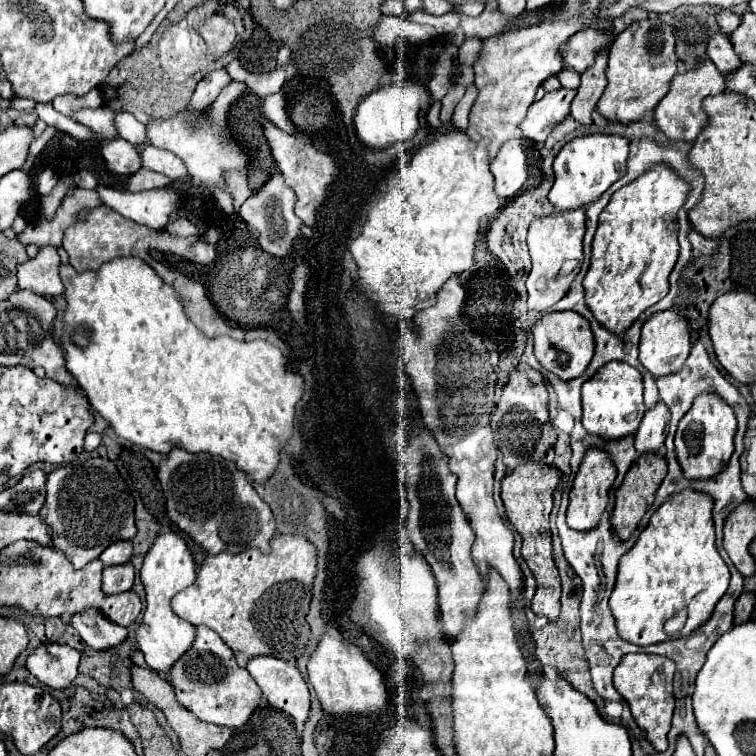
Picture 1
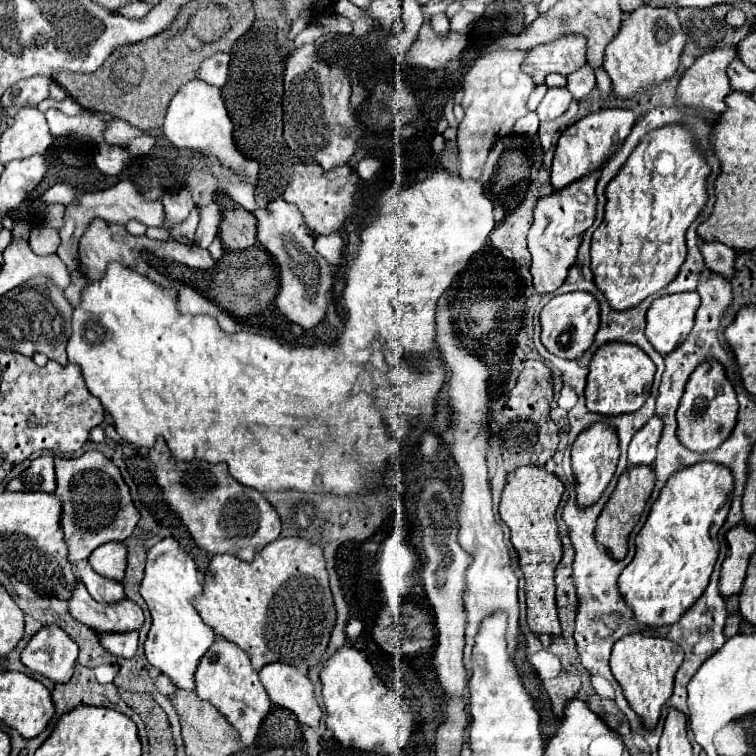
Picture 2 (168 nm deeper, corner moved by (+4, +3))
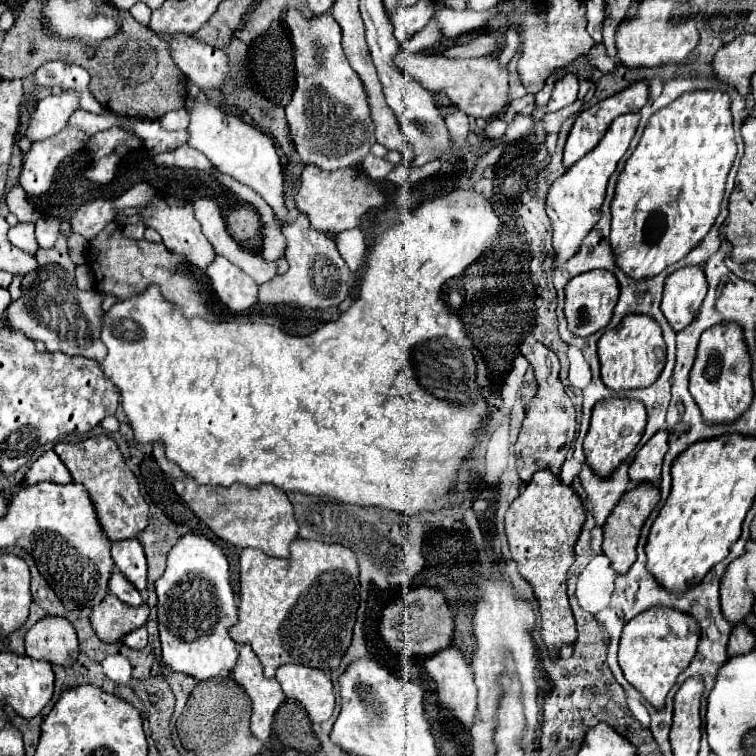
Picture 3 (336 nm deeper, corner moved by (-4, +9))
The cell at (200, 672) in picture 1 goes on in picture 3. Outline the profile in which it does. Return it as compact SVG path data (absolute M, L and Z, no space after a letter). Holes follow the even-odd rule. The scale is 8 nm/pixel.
M240 645L240 657L232 669L232 677L246 689L246 695L252 699L254 709L250 729L254 737L266 741L272 731L272 717L284 701L280 683L276 679L264 677L264 667L250 645Z

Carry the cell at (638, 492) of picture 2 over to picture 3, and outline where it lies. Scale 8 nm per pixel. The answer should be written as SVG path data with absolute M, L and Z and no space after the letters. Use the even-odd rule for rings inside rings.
M634 487L632 491L624 493L620 503L614 507L610 517L606 519L602 551L612 561L612 569L616 573L626 573L632 567L632 563L636 561L636 545L638 545L638 539L640 539L642 525L648 519L648 515L654 511L658 501L660 501L658 487Z

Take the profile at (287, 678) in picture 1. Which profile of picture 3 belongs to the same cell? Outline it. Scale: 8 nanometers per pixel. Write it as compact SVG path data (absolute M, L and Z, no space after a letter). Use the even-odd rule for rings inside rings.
M282 665L276 671L276 679L288 699L304 705L312 723L330 719L334 711L334 687L328 673L304 665Z

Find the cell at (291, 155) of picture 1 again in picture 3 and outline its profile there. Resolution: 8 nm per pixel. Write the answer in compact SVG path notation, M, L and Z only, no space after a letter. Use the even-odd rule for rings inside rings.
M306 165L301 174L301 185L296 195L296 207L310 219L312 229L338 235L346 229L354 229L360 225L360 217L370 209L380 207L386 197L378 191L378 187L366 177L358 167L338 169L338 171L322 171L314 165Z

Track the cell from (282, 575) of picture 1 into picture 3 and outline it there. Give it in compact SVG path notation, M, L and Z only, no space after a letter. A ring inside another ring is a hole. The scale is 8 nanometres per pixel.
M296 539L290 545L288 559L270 557L258 549L244 549L240 553L240 621L230 629L230 637L236 643L252 645L254 653L264 665L266 677L274 677L276 669L286 663L300 663L316 669L336 669L352 641L356 599L360 601L358 559L342 545Z

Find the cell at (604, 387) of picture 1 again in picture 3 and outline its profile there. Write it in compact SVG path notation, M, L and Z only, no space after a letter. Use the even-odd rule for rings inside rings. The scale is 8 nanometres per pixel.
M642 313L626 315L618 327L606 331L600 337L598 357L602 365L602 381L608 389L622 391L622 389L650 387L650 383L658 379L666 363L666 343L658 321Z

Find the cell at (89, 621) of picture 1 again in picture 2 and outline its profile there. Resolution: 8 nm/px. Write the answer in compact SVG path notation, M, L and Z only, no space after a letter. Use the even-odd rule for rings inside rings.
M138 631L128 633L100 633L100 645L116 657L134 657L138 647Z

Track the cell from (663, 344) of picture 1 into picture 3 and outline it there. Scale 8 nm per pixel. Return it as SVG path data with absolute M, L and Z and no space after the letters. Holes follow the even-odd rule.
M702 265L680 267L668 275L664 285L662 311L674 331L682 331L682 327L694 321L698 307L706 297L706 291L708 283Z

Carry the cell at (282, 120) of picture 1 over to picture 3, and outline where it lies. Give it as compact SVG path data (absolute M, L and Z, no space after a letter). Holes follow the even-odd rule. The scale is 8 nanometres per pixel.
M288 9L282 17L292 33L296 89L286 107L286 119L296 153L306 165L336 171L362 161L374 139L374 121L368 93L358 73L350 67L342 51L342 29L332 15L304 17L298 9Z

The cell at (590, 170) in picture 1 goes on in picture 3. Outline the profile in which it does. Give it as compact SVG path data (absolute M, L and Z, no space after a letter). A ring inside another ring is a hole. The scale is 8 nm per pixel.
M636 81L632 85L628 85L626 89L618 91L616 95L592 105L590 109L582 111L578 117L576 117L576 123L568 135L568 141L566 141L566 147L564 147L564 165L566 167L572 167L578 159L582 159L584 155L588 155L596 145L598 141L604 137L606 129L610 127L610 123L618 117L618 115L624 115L624 113L630 113L630 111L640 111L648 101L648 83L646 81Z

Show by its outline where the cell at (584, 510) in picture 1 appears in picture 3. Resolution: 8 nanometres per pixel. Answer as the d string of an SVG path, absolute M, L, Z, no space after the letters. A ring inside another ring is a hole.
M602 399L592 409L590 429L584 437L588 465L600 475L610 475L638 445L646 429L646 407L636 399Z

